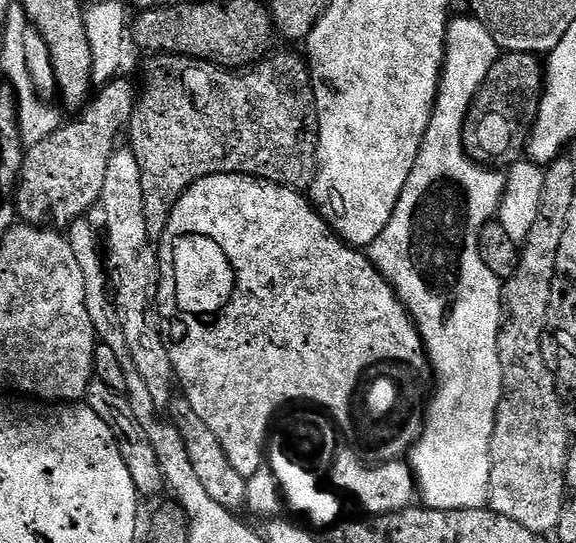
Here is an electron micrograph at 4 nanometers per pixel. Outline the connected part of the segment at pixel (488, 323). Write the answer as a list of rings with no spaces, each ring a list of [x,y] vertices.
[[[474,16],[466,17],[452,17],[447,23],[443,75],[439,78],[439,91],[421,152],[417,152],[417,164],[413,164],[413,172],[409,172],[409,180],[405,180],[401,200],[397,200],[397,208],[393,208],[389,224],[385,224],[385,232],[381,232],[369,247],[371,263],[395,287],[396,294],[419,327],[430,369],[435,369],[435,378],[440,382],[435,395],[430,395],[419,440],[409,451],[417,494],[428,510],[482,510],[491,497],[493,428],[503,399],[503,369],[499,355],[503,282],[489,272],[485,260],[481,260],[479,233],[483,225],[497,215],[505,232],[514,242],[521,244],[529,229],[533,228],[540,208],[541,188],[544,187],[543,170],[530,160],[520,160],[508,167],[506,182],[498,169],[481,166],[467,157],[463,147],[465,116],[501,51],[490,32]]]

